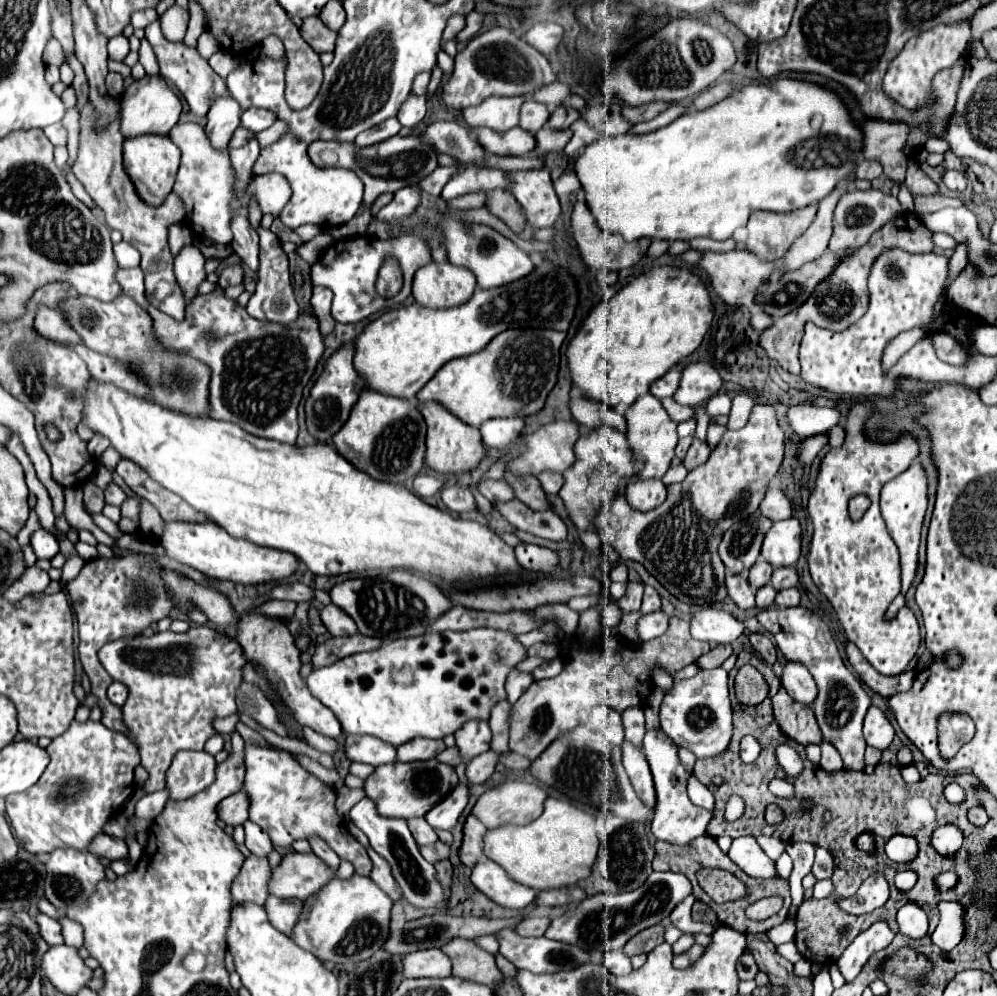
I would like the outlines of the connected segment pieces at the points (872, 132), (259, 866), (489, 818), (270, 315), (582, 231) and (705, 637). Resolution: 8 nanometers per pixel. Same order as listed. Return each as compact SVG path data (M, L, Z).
M858 121L864 131L864 157L882 163L884 175L896 183L906 177L906 157L902 157L902 147L908 137L904 123L884 123L884 121Z
M250 855L244 859L240 873L232 881L232 901L234 903L256 903L264 905L268 893L268 881L270 881L272 869L268 865L268 859L258 859L256 855Z
M504 781L488 789L476 801L472 813L488 827L496 829L506 823L528 825L542 815L546 793L538 785L524 781Z
M258 225L258 235L260 235L260 267L258 267L258 287L248 301L246 309L252 317L256 319L266 319L266 321L276 321L276 323L290 323L298 315L298 303L290 285L290 275L288 275L288 257L282 249L280 239L270 231Z
M582 191L578 193L578 201L574 203L574 209L572 209L572 215L570 215L570 225L572 225L572 237L574 237L576 245L578 245L582 261L588 267L598 269L598 271L620 271L620 269L628 269L628 267L636 265L646 255L646 249L650 245L650 239L638 239L638 241L626 243L620 235L608 235L608 233L604 233L598 227L596 219L592 217L592 213L588 211L588 207L584 203Z
M702 609L694 613L690 627L692 627L692 637L708 643L714 641L716 645L736 641L746 629L742 621L718 609Z

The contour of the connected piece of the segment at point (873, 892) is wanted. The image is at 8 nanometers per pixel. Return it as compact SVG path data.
M870 875L860 891L856 891L854 897L850 897L850 913L871 913L882 907L889 897L889 884L884 875Z

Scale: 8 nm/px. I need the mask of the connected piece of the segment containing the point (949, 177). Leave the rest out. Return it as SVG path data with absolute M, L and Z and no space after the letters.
M948 171L944 175L944 185L950 191L964 191L966 189L966 177L960 171Z

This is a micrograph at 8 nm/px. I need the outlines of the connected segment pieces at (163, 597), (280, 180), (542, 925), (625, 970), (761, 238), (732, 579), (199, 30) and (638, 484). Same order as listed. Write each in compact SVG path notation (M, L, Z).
M126 555L126 557L96 557L96 559L90 559L86 561L86 565L82 567L82 571L78 573L76 579L68 581L66 583L66 591L70 595L70 601L72 601L72 609L76 613L76 619L78 619L78 629L80 629L80 645L78 645L78 655L80 655L80 661L82 661L82 667L86 671L86 675L90 677L90 683L92 683L92 695L96 695L100 699L100 709L102 709L102 723L114 731L122 731L124 735L126 729L124 729L124 723L122 723L122 715L120 715L120 709L118 705L110 703L110 699L106 697L106 689L108 685L114 681L108 671L102 667L100 659L98 659L98 651L104 643L110 643L112 639L122 639L122 637L128 637L128 635L138 635L142 633L144 629L148 629L152 623L164 619L170 615L172 611L172 603L168 603L168 591L164 591L164 583L160 583L160 579L156 579L156 575L152 575L152 567L160 567L160 563L150 557L150 555Z
M280 173L258 175L250 181L248 193L242 199L242 203L250 203L252 195L258 197L262 213L272 213L274 217L278 217L290 199L290 187L288 187L288 181Z
M542 915L542 917L526 917L518 923L516 931L524 937L540 937L546 933L548 929L548 923L550 923L550 917L548 915Z
M608 951L604 957L604 963L614 975L628 975L632 971L630 957L624 951Z
M814 205L790 213L756 211L750 215L748 239L744 247L764 261L780 259L792 247L792 243L810 227L814 217Z
M728 575L726 577L726 587L728 587L730 599L738 607L742 607L742 609L754 607L754 589L750 587L750 583L744 575Z
M190 1L190 27L188 33L184 37L184 43L188 47L196 47L196 39L206 31L206 21L204 21L204 13L202 7L196 1Z
M646 479L646 481L630 481L626 491L626 501L638 511L650 511L664 503L666 499L666 485L660 479Z

